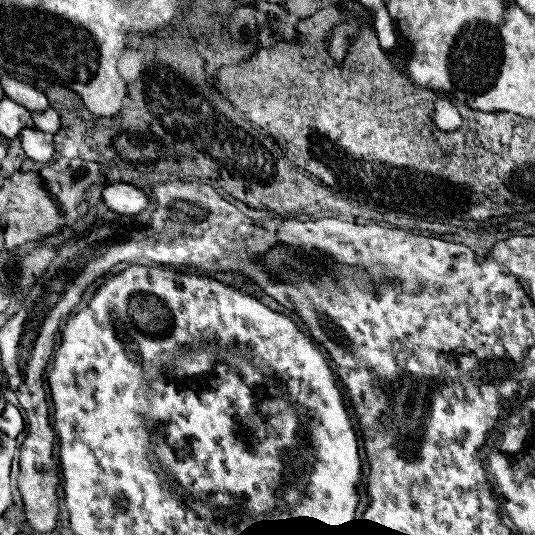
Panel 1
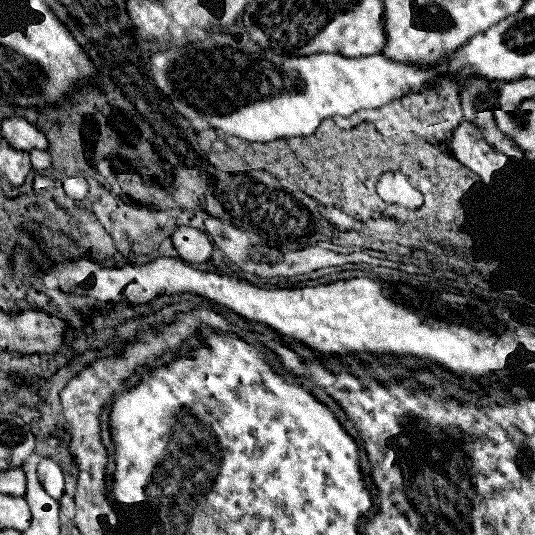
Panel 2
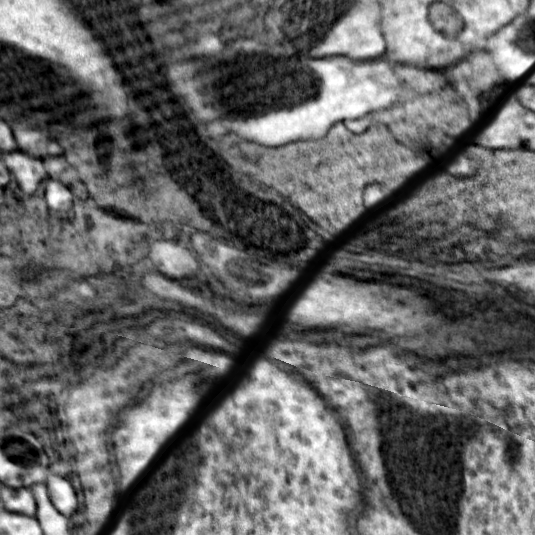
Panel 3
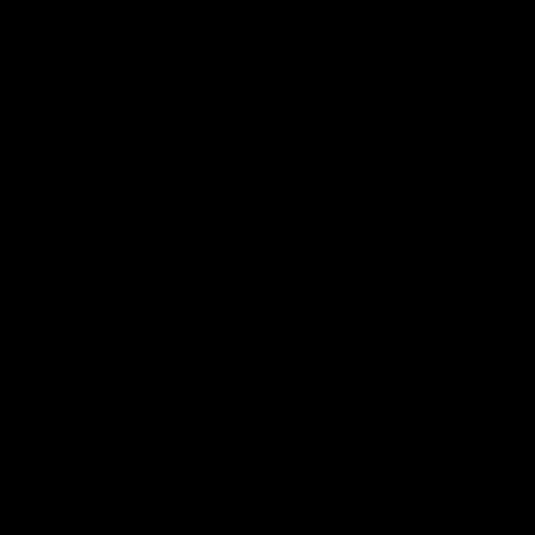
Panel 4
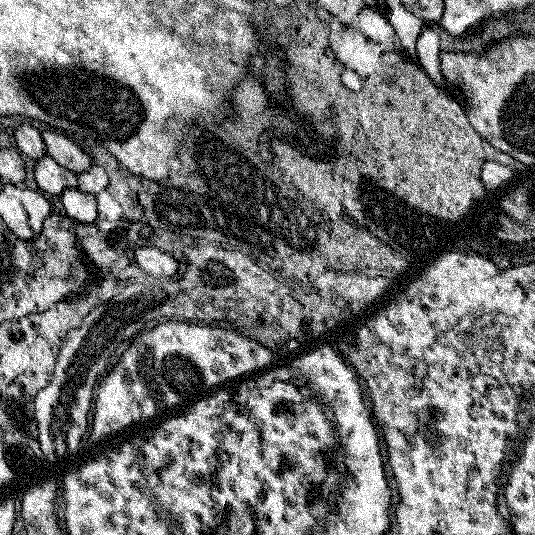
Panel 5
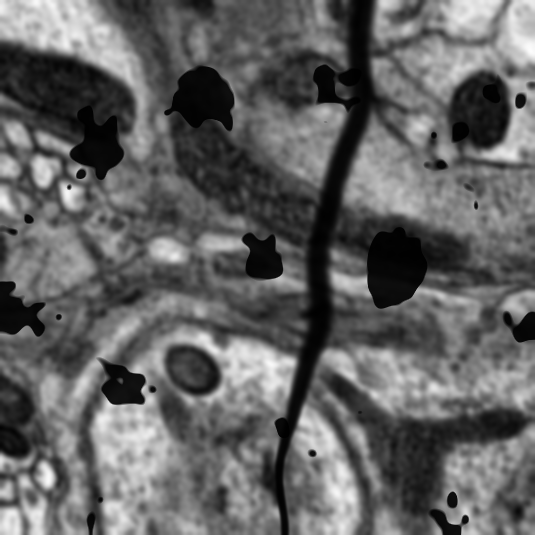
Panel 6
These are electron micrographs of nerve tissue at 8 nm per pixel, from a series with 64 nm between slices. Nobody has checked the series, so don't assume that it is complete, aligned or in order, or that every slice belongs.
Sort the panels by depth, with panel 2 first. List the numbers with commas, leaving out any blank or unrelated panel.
2, 3, 6, 1, 5

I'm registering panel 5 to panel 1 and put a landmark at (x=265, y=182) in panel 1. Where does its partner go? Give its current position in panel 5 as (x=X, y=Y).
(x=310, y=256)

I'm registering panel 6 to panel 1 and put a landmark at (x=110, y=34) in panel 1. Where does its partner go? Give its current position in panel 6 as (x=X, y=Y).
(x=147, y=88)

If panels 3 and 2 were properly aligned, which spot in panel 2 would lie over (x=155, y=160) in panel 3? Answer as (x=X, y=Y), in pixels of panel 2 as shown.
(x=140, y=153)

